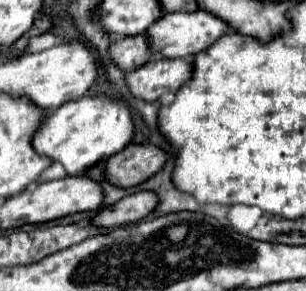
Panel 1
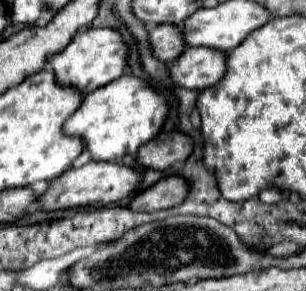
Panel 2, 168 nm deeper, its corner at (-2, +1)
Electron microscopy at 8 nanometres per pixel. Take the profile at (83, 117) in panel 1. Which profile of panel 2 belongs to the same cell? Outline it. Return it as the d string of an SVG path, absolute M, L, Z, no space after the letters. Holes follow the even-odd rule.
M124 74L122 78L86 94L80 108L66 120L64 132L70 136L80 136L86 150L92 154L92 160L116 162L126 154L136 154L142 144L156 138L168 112L170 100L156 92L148 80Z

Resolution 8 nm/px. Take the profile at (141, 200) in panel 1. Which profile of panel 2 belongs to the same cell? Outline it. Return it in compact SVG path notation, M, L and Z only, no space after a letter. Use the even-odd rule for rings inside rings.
M168 176L156 182L154 186L140 192L132 202L130 208L140 212L154 212L154 210L168 210L184 202L188 196L188 182L182 176Z

